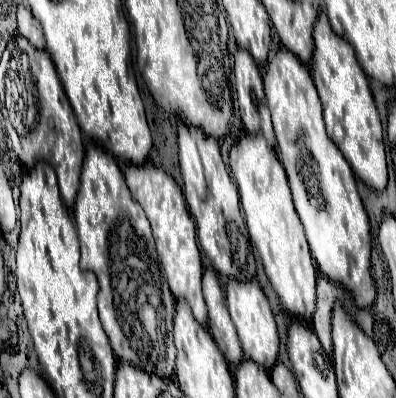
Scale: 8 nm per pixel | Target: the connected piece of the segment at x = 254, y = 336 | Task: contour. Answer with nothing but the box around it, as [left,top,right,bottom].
[226,280,278,370]

